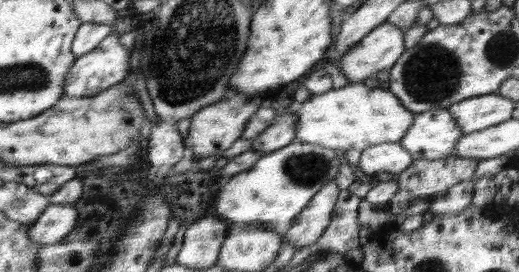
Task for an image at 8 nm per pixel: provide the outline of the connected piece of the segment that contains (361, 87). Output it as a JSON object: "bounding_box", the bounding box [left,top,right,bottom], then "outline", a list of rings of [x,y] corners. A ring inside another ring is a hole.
{"bounding_box":[293,82,416,152],"outline":[[[361,82],[349,83],[338,89],[332,87],[321,95],[312,94],[311,99],[293,114],[297,116],[295,140],[336,151],[357,149],[361,152],[373,145],[401,141],[416,115],[405,108],[389,88],[371,88]]]}

